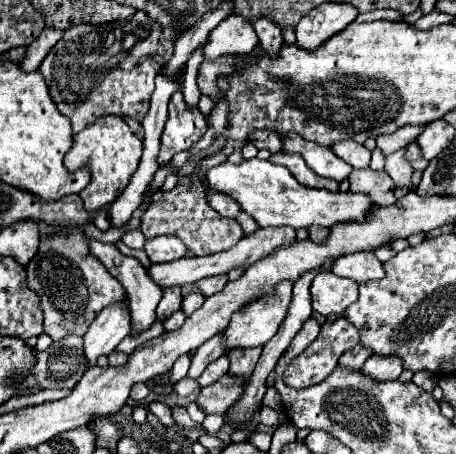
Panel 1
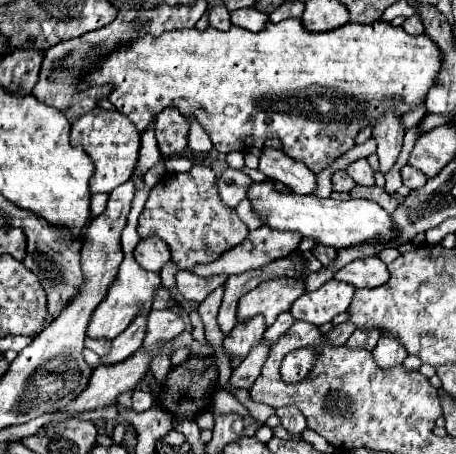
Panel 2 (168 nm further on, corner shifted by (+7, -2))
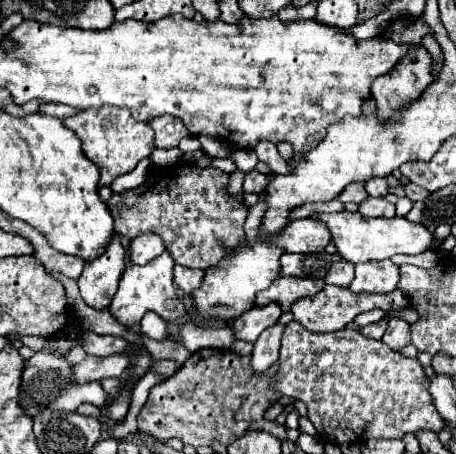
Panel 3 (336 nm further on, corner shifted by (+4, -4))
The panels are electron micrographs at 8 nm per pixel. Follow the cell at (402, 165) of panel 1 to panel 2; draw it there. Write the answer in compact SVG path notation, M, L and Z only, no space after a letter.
M387 111L383 119L379 119L373 127L373 137L377 139L377 155L379 155L379 171L383 175L395 165L401 147L403 147L405 129L399 123L397 111Z

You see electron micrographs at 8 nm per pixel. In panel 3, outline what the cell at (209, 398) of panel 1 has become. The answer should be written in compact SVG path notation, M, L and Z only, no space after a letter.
M276 323L262 331L258 337L254 351L252 351L252 367L254 371L262 373L262 369L268 369L272 363L278 361L278 351L280 351L280 339L284 333L284 325Z

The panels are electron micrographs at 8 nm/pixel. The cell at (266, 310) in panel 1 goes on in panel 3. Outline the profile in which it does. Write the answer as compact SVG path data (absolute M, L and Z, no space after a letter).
M278 277L272 285L258 293L256 305L280 303L282 311L290 311L292 303L302 297L312 297L324 289L324 279L300 279L300 277Z

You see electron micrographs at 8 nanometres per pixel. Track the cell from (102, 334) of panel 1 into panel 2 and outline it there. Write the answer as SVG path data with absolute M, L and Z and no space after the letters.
M163 162L153 166L144 175L145 189L143 191L137 191L135 199L133 199L133 207L131 207L131 213L129 213L129 221L127 221L127 227L123 229L123 253L125 253L125 259L119 267L119 275L117 275L117 281L109 287L105 299L99 303L99 307L93 311L91 315L91 321L89 321L89 327L87 327L87 337L89 339L107 339L107 341L113 341L119 333L123 333L127 329L127 325L131 323L131 319L143 311L143 309L151 309L151 301L153 301L153 291L161 285L161 279L159 279L159 273L151 273L151 271L145 271L143 267L137 265L135 257L133 257L133 249L139 241L139 235L137 235L137 217L139 213L143 211L143 205L147 201L147 195L149 191L161 181L166 175L167 171Z

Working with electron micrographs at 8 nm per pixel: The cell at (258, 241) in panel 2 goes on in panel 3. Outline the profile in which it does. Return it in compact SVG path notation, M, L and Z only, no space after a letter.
M308 217L308 219L292 221L280 235L272 237L272 243L292 253L314 253L314 251L322 251L330 243L330 239L332 235L328 227Z

